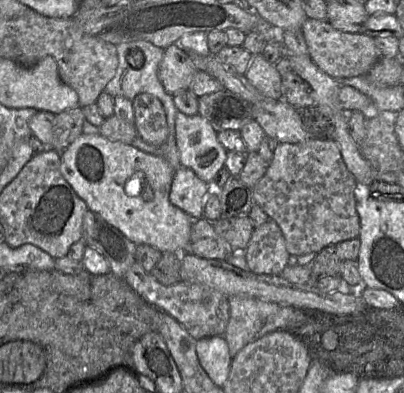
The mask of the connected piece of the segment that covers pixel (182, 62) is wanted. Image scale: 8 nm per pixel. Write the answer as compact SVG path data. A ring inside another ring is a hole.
M171 45L165 49L158 78L165 91L174 96L181 90L189 89L197 71L186 52L177 45Z

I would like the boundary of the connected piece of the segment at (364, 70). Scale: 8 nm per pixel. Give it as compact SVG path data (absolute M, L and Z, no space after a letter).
M308 18L302 25L302 33L312 61L338 81L366 75L382 57L374 37L362 33L343 32L332 27L327 20Z

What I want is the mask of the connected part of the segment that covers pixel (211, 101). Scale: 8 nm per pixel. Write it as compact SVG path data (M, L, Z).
M221 90L198 97L199 113L216 132L240 131L243 126L255 120L252 104L241 96Z

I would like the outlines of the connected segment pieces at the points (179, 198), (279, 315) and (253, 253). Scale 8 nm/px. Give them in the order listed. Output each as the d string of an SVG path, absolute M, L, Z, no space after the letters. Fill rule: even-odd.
M182 166L175 171L170 202L197 220L203 218L204 201L210 191L210 184L201 180L190 168Z
M234 295L227 297L227 300L229 304L229 319L223 337L228 344L231 357L234 357L250 342L272 331L290 331L293 327L299 327L302 325L306 316L305 311L301 309L291 306L282 306L248 296Z
M269 219L254 228L244 250L248 270L260 275L279 275L288 265L290 254L285 238L277 223Z

